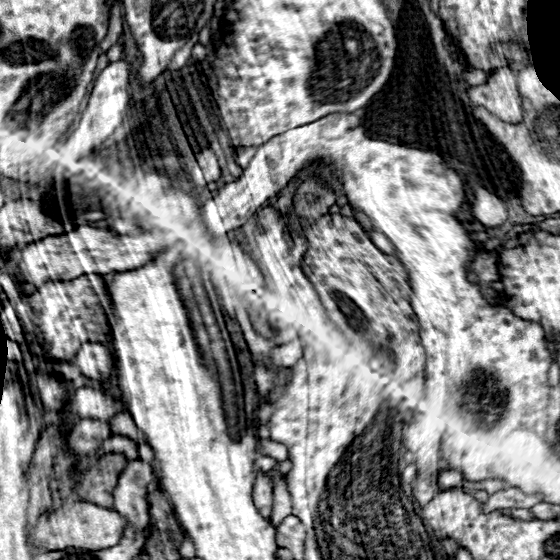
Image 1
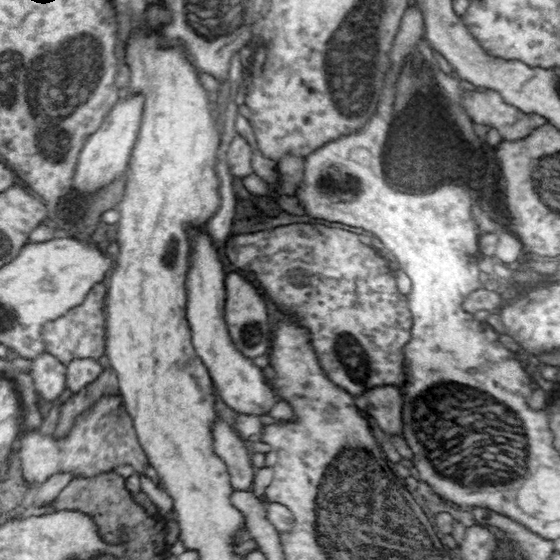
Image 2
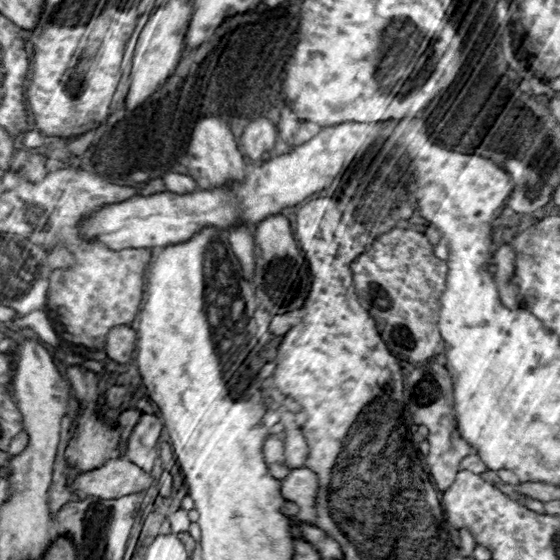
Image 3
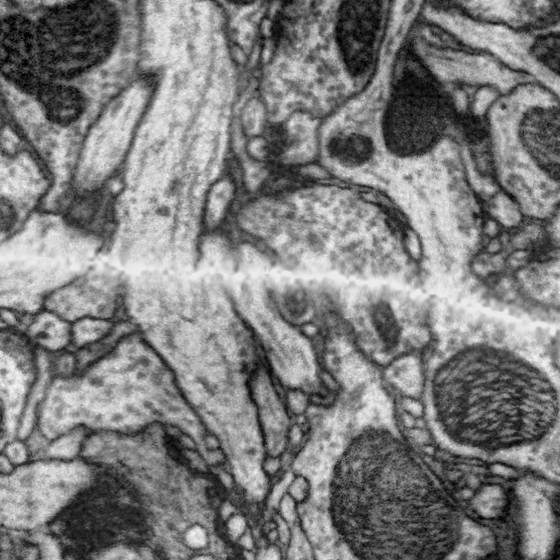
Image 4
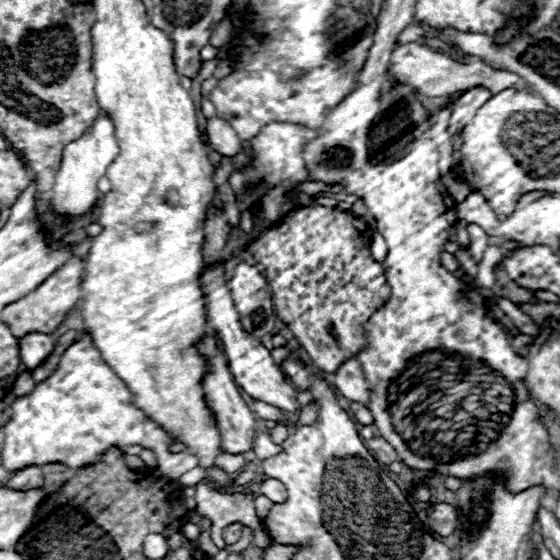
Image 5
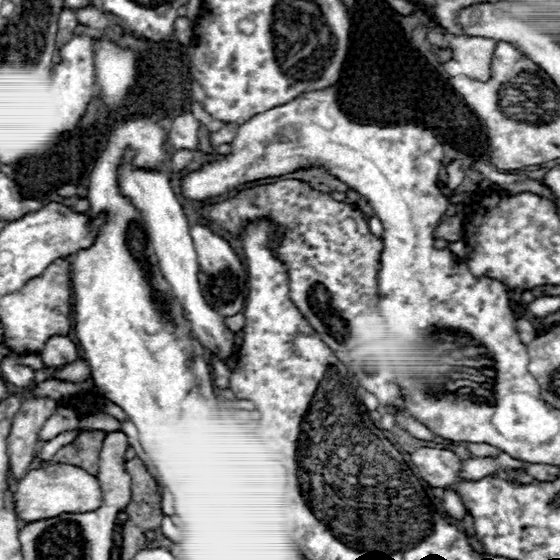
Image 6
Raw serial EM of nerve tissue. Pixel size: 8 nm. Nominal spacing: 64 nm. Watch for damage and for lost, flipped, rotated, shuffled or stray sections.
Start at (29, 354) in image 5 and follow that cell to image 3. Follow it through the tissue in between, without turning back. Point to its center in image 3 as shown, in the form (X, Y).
(121, 341)

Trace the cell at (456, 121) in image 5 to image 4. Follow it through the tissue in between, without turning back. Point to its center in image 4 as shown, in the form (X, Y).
(484, 97)

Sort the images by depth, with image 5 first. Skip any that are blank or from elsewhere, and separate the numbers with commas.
5, 4, 2, 6, 1, 3

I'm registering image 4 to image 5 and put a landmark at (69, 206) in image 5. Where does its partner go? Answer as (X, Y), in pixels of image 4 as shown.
(82, 206)

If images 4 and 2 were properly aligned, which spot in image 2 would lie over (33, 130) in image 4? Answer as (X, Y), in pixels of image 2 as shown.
(21, 159)

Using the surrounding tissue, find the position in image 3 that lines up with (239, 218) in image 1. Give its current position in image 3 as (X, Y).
(286, 202)

